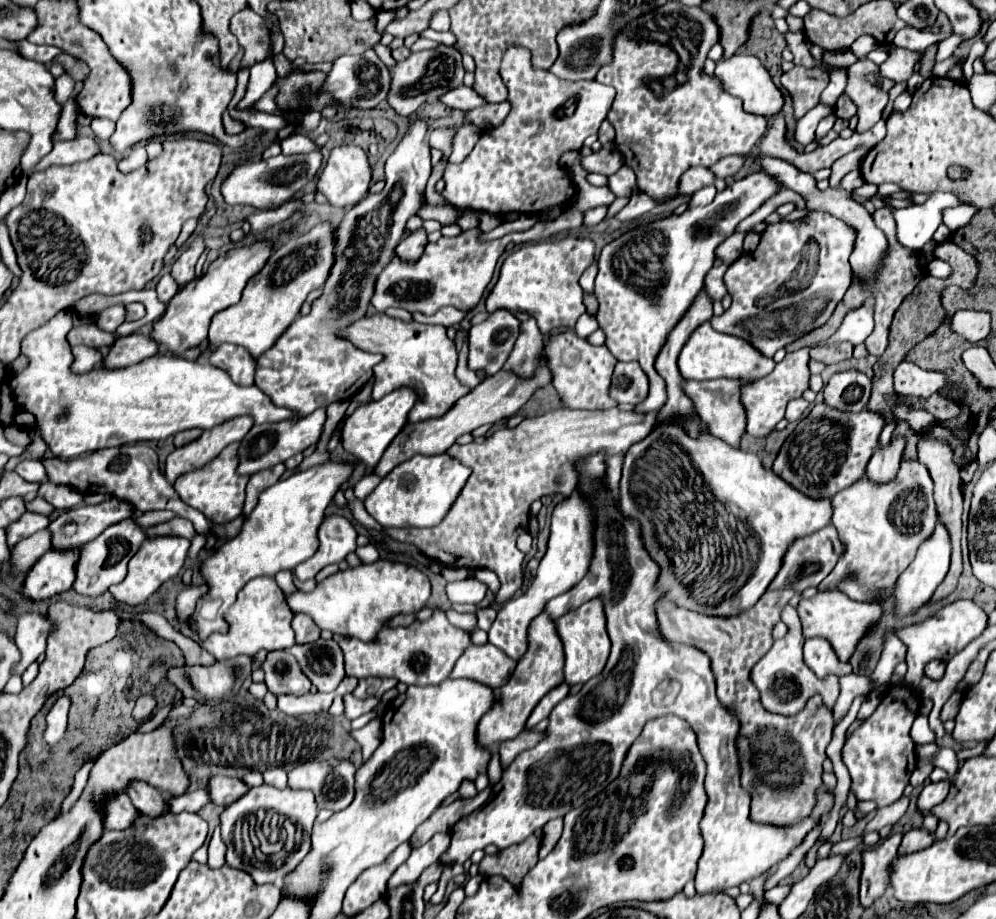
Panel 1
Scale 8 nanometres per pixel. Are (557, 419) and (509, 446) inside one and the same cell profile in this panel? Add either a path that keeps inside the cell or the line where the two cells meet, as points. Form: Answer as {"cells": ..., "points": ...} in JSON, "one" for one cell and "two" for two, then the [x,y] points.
{"cells":"one","points":[[536,442]]}

